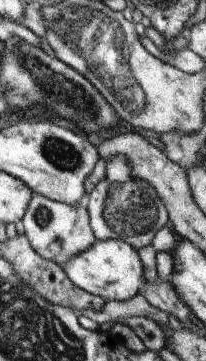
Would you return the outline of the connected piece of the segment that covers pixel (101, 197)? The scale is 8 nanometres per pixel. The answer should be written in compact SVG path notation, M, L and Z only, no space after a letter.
M115 156L106 163L105 176L85 198L91 228L99 241L122 240L137 250L151 246L157 232L169 226L169 216L155 188L131 176L131 164L125 156Z

